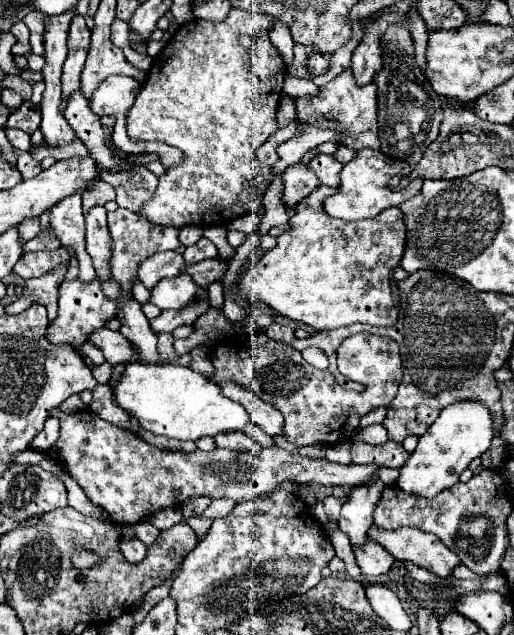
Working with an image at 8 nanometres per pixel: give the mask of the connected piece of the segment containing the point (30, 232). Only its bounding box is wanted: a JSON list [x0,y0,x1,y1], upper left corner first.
[19,220,39,242]

